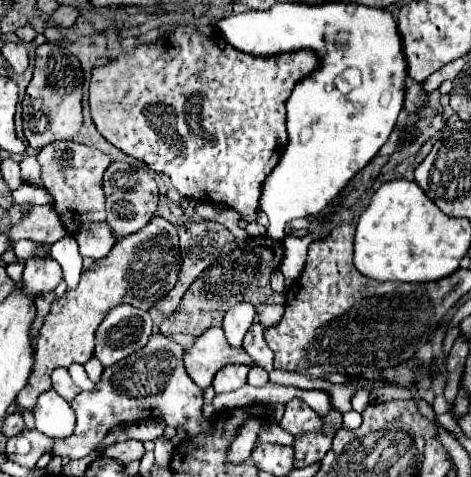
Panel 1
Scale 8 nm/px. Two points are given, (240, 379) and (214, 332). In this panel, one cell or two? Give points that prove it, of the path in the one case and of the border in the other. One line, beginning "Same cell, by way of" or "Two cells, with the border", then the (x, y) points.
Two cells, with the border (212, 385), (215, 375), (222, 368), (225, 368), (225, 365), (247, 364), (251, 366)

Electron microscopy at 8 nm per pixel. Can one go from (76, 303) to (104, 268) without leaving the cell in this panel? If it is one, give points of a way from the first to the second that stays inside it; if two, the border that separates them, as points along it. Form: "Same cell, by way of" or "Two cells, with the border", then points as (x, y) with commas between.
Same cell, by way of (96, 292)

